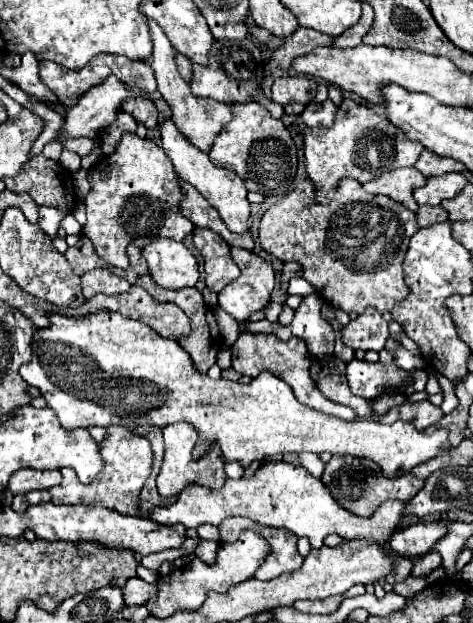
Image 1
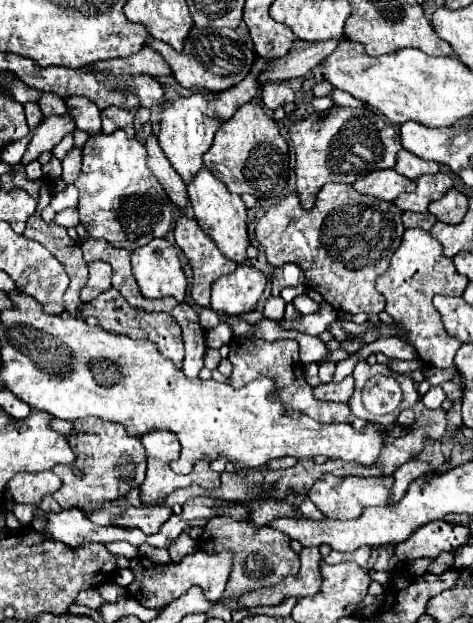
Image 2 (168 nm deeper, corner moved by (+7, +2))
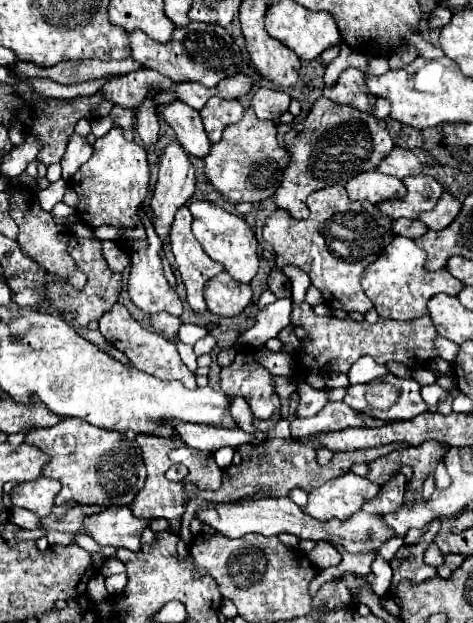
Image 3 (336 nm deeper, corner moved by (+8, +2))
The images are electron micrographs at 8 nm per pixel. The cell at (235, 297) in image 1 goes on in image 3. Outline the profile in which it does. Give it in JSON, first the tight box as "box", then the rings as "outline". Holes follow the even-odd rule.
{"box":[204,272,252,318],"outline":[[[226,272],[214,276],[204,288],[204,300],[212,314],[222,318],[238,316],[252,300],[248,284],[234,282]]]}

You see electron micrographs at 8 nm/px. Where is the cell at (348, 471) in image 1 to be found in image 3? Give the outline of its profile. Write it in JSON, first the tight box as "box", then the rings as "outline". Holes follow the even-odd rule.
{"box":[302,472,378,522],"outline":[[[348,472],[312,490],[308,494],[308,504],[302,510],[304,514],[320,522],[332,518],[346,520],[352,514],[356,514],[356,510],[360,510],[364,502],[372,500],[378,494],[378,490],[378,484],[372,484],[370,480]]]}

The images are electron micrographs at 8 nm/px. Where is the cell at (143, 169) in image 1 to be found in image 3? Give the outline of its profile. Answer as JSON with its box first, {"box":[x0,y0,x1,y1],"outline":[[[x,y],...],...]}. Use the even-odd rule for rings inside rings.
{"box":[70,126,148,242],"outline":[[[118,126],[110,128],[108,134],[94,142],[92,158],[80,166],[80,170],[70,178],[70,188],[80,196],[80,204],[76,208],[78,220],[88,228],[98,228],[102,224],[124,226],[128,228],[124,242],[144,240],[146,232],[138,216],[138,206],[142,206],[148,194],[148,160],[146,150],[136,142],[128,142]]]}

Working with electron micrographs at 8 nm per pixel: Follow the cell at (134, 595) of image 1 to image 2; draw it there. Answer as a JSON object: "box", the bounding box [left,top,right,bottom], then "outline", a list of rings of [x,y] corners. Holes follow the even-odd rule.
{"box":[97,582,127,602],"outline":[[[115,582],[101,584],[97,590],[99,590],[99,594],[101,594],[101,598],[103,598],[105,602],[115,602],[123,592],[127,592],[127,588],[123,588],[123,586],[115,584]]]}

